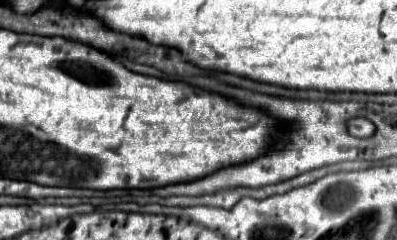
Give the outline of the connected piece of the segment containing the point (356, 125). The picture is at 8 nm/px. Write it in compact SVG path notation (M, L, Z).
M356 117L348 123L348 133L358 137L358 139L366 139L366 137L372 135L372 123L364 117Z

